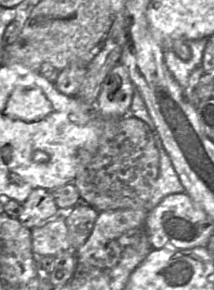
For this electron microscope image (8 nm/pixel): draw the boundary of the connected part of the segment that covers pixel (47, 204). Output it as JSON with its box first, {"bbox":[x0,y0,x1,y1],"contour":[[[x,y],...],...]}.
{"bbox":[18,188,60,229],"contour":[[[43,188],[34,189],[22,205],[18,220],[29,229],[37,227],[60,214],[50,192]]]}

